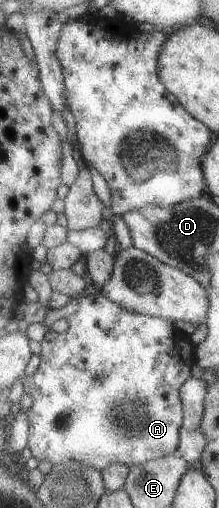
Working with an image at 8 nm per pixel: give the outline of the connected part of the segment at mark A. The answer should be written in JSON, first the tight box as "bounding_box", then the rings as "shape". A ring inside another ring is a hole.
{"bounding_box":[23,291,197,471],"shape":[[[102,291],[94,294],[86,293],[86,295],[73,298],[62,309],[49,309],[43,322],[46,329],[48,329],[48,333],[40,343],[40,364],[32,376],[24,378],[23,383],[26,404],[25,414],[30,422],[28,447],[38,462],[48,461],[55,467],[78,461],[78,463],[84,463],[88,467],[94,467],[94,469],[102,471],[113,463],[121,463],[132,467],[132,465],[160,459],[165,455],[177,454],[178,445],[180,445],[181,427],[185,420],[185,410],[181,398],[182,385],[192,377],[191,368],[196,365],[197,352],[197,347],[178,329],[178,323],[170,321],[170,319],[127,311],[122,305],[108,299]],[[60,319],[65,319],[69,324],[67,330],[62,333],[51,331],[50,326],[52,323],[56,323]]]}

